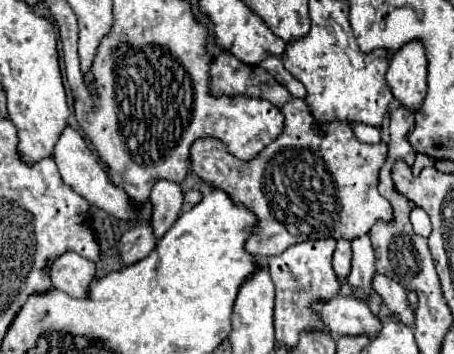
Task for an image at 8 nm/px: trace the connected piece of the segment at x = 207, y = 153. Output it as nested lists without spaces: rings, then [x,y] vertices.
[[[221,53],[209,71],[209,93],[215,97],[259,97],[275,107],[285,115],[283,131],[281,135],[271,141],[257,157],[251,161],[243,161],[235,155],[229,153],[227,145],[215,137],[201,137],[191,145],[191,167],[193,171],[205,179],[209,185],[223,189],[225,193],[231,195],[235,203],[241,203],[249,207],[257,217],[259,225],[247,241],[247,251],[255,255],[259,261],[283,253],[287,247],[307,241],[307,239],[347,239],[353,241],[355,237],[367,235],[369,229],[373,227],[375,221],[391,221],[393,209],[391,203],[379,195],[377,185],[379,185],[379,169],[383,167],[387,159],[387,145],[381,141],[377,145],[365,145],[359,143],[357,137],[353,135],[353,127],[347,123],[327,123],[327,137],[321,137],[313,129],[313,115],[303,99],[293,97],[285,85],[281,85],[271,73],[257,65],[245,65],[239,59],[235,59],[229,53]]]

